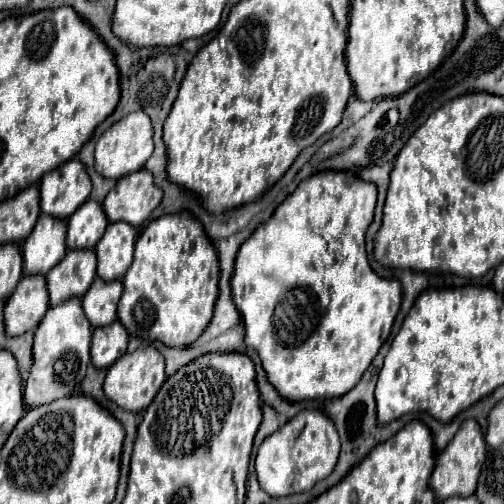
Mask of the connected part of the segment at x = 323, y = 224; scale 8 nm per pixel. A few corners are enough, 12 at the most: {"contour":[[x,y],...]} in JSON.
{"contour":[[302,180],[240,246],[244,344],[288,402],[350,392],[398,314],[376,186]]}

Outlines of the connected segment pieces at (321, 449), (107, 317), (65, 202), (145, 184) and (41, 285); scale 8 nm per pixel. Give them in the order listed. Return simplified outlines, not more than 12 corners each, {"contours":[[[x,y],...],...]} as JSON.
{"contours":[[[302,410],[260,444],[256,474],[274,498],[332,474],[340,436]],[[94,280],[82,298],[94,328],[118,318],[122,282]],[[78,158],[44,174],[40,212],[66,220],[90,196]],[[148,170],[120,178],[102,206],[108,222],[138,228],[162,190]],[[22,276],[4,306],[4,330],[22,336],[48,310],[44,276]]]}

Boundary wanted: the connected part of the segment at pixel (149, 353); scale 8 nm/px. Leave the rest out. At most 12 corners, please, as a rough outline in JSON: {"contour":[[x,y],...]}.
{"contour":[[148,346],[108,370],[104,394],[144,412],[164,384],[164,356]]}

